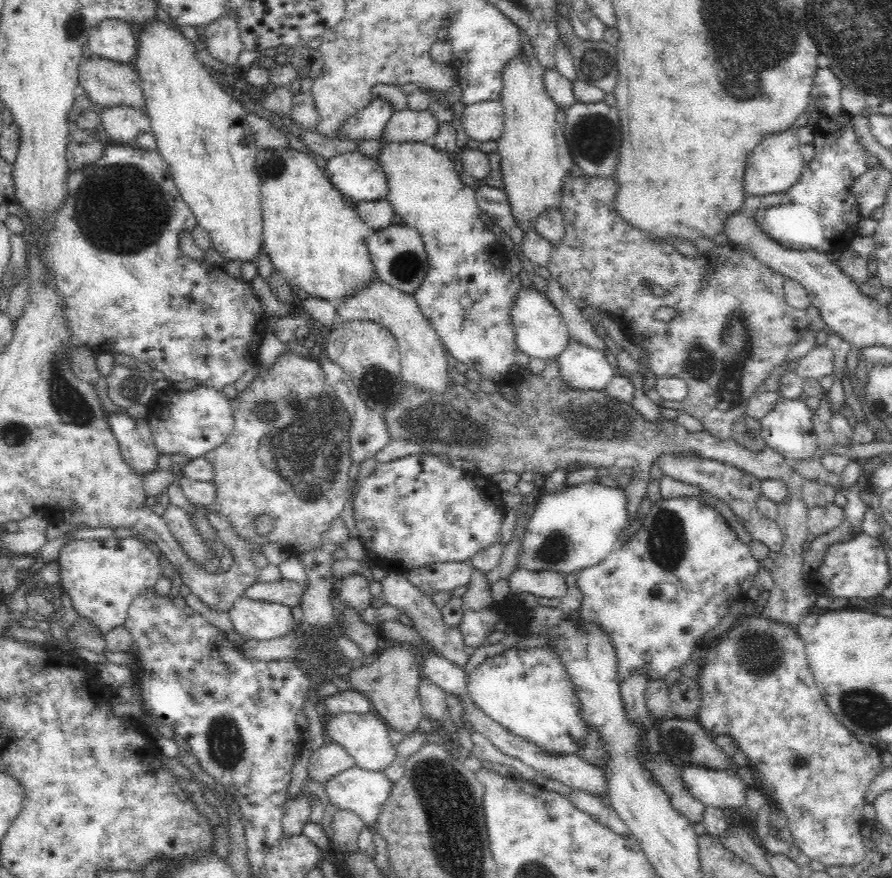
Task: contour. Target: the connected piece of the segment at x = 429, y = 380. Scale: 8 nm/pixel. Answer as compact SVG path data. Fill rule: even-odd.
M374 279L356 295L339 300L336 317L341 322L368 320L388 329L398 343L401 377L405 386L412 385L432 395L443 395L454 386L454 382L448 376L451 368L448 366L444 345L440 342L436 329L422 315L411 294L392 288L380 279Z

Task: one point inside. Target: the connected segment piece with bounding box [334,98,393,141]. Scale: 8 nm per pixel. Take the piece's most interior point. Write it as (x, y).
(368, 124)

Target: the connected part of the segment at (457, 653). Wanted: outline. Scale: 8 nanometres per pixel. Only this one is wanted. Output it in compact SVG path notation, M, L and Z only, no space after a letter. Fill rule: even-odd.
M394 570L388 571L384 577L379 580L380 587L382 587L381 597L386 602L386 605L394 606L404 611L406 615L412 618L413 627L420 633L420 636L437 650L437 654L447 658L449 661L455 662L458 666L464 666L470 657L464 653L464 635L458 626L450 626L444 622L441 610L428 596L423 596L421 590L416 588L405 575L395 572Z

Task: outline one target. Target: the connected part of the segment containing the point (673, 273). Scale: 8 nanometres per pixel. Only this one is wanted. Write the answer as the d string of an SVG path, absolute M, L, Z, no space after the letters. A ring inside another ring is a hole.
M568 174L564 186L561 200L560 212L562 213L563 223L565 226L565 235L563 241L553 246L552 256L550 256L550 264L547 269L551 276L558 281L560 287L570 293L574 300L584 300L590 306L596 306L610 316L614 321L618 322L622 330L626 332L629 339L633 340L638 348L645 348L650 352L651 357L648 364L648 370L657 376L672 376L684 380L688 387L686 398L681 401L682 409L686 414L691 414L694 418L701 421L704 432L712 435L718 440L728 440L734 438L732 425L742 415L747 412L747 404L750 397L755 394L756 389L772 374L772 371L780 366L788 358L790 348L798 342L800 333L809 328L806 311L804 309L792 308L785 299L783 284L786 277L783 274L774 272L774 270L766 267L760 260L756 259L746 248L735 246L732 242L726 246L715 246L708 254L698 255L698 258L690 260L681 256L674 247L668 243L656 244L656 240L648 235L644 235L644 231L636 229L630 224L620 219L620 215L616 214L614 208L614 196L616 196L616 181L611 177L591 177L583 175L580 177L572 177ZM660 306L672 306L681 312L681 316L674 318L671 322L664 323L654 319L654 312Z

